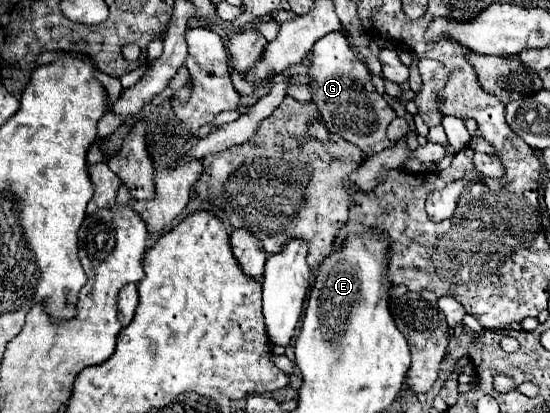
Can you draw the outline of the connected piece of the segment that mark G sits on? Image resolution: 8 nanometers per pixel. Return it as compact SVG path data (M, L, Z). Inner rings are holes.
M331 33L319 39L311 55L311 101L317 105L327 129L349 143L355 143L365 155L375 155L393 147L395 143L387 139L387 127L395 119L395 111L377 91L373 91L367 67L353 55L343 33Z

